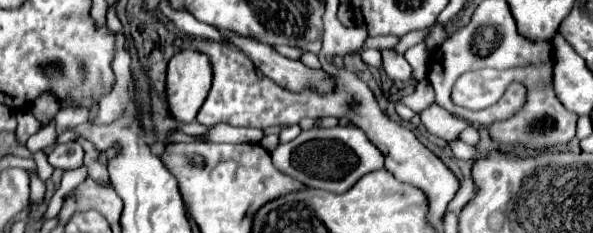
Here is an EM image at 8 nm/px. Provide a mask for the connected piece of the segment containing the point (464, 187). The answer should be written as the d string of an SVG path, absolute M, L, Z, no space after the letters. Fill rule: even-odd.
M465 177L460 181L460 188L456 197L450 202L448 208L456 214L468 204L473 196L474 184L471 178Z

